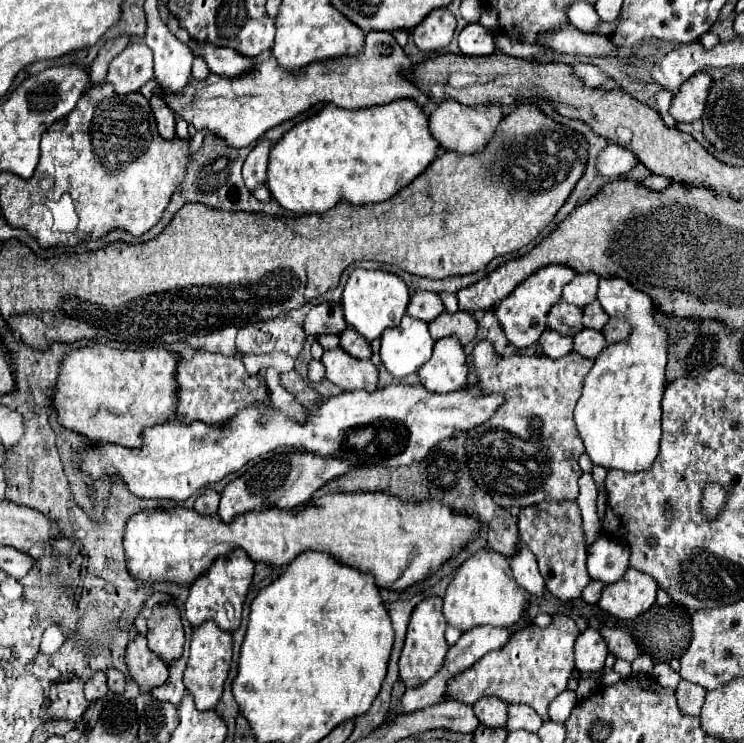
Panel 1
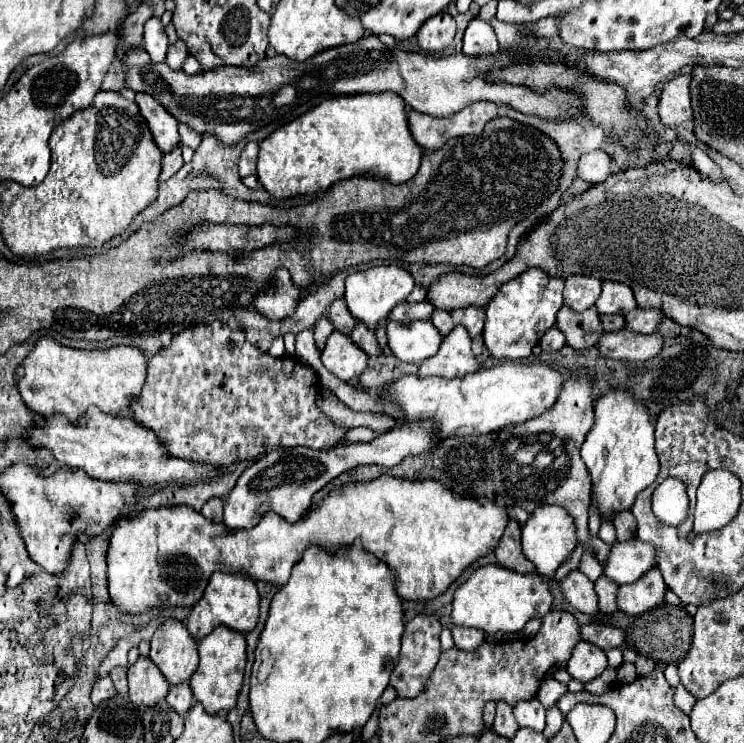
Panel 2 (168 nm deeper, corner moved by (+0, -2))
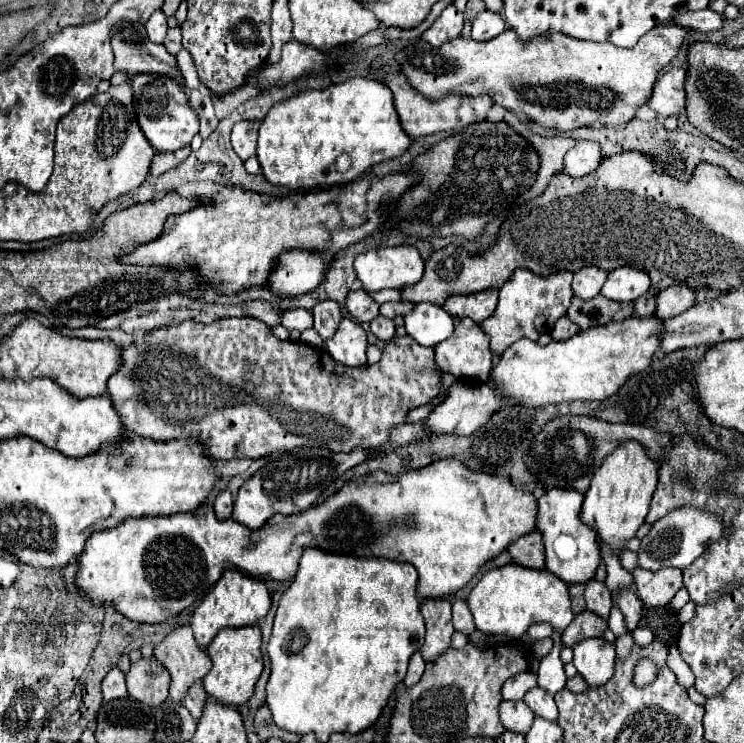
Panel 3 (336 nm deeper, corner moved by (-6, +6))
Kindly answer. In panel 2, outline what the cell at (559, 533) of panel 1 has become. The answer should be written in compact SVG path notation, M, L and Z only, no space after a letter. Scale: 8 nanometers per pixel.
M572 570L562 582L560 588L566 600L580 612L594 618L598 614L598 596L594 592L594 582L588 580L582 572Z

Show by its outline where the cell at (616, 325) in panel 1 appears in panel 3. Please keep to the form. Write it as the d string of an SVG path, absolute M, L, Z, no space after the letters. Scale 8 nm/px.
M670 286L656 296L656 316L662 320L668 320L672 316L678 316L680 312L686 312L694 306L694 290L684 286Z

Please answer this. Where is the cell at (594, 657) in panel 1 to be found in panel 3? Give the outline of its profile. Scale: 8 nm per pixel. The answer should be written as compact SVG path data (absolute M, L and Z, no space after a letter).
M588 638L574 646L574 666L578 674L592 686L602 686L614 674L614 644L604 638Z

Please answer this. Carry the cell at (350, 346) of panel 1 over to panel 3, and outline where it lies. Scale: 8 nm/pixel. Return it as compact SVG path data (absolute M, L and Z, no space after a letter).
M376 316L372 322L370 322L370 330L376 338L388 342L394 338L394 322L384 318L384 316Z

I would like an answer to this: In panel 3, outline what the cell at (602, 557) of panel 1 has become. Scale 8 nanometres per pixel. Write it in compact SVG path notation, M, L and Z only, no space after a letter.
M694 508L686 510L672 510L666 514L666 518L652 524L650 532L642 538L640 550L638 550L638 566L646 570L660 570L660 568L686 568L690 562L694 562L704 548L718 540L724 534L724 526L716 516L710 516L706 512L698 512Z

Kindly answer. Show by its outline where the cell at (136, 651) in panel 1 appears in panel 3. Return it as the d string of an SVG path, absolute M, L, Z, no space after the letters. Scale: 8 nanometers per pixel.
M152 656L140 658L134 662L126 674L128 694L148 706L160 706L168 698L170 674L166 668Z

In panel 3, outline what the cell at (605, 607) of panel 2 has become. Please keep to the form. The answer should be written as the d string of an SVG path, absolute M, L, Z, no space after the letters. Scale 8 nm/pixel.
M632 588L616 590L616 592L612 592L612 604L624 614L628 630L634 630L640 620L640 614L642 614L642 602L638 600L636 592Z

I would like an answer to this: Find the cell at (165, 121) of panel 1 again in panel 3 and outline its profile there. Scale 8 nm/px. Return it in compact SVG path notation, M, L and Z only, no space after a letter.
M138 74L132 76L132 90L134 90L134 110L140 122L144 136L158 152L174 152L192 142L198 134L198 118L188 106L188 96L174 80L168 76L158 74Z

